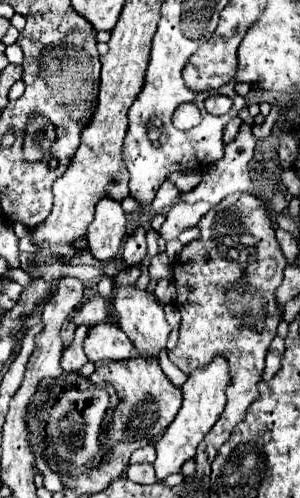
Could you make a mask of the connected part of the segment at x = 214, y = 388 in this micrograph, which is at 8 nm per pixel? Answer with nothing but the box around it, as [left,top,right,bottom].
[154,356,228,482]

